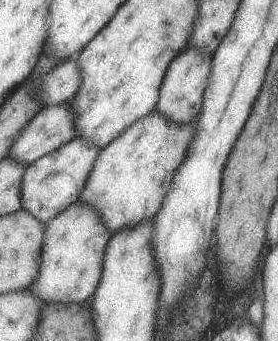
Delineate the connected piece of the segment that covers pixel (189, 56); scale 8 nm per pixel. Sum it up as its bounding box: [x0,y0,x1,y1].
[157,47,213,123]

